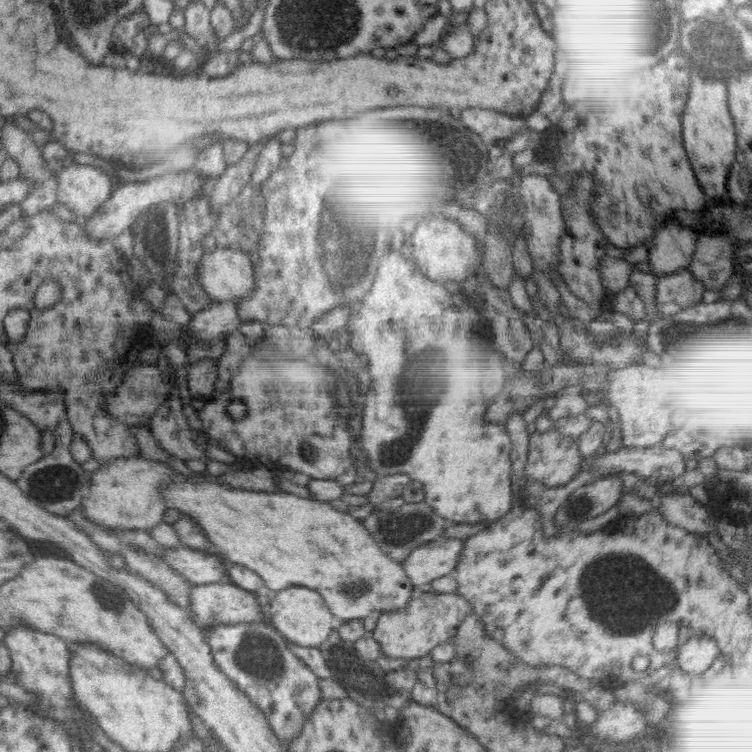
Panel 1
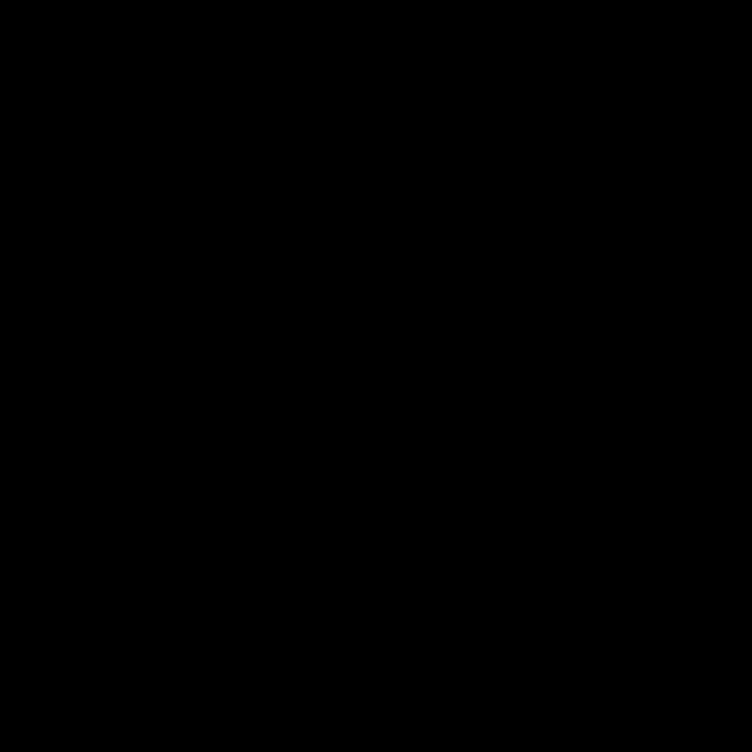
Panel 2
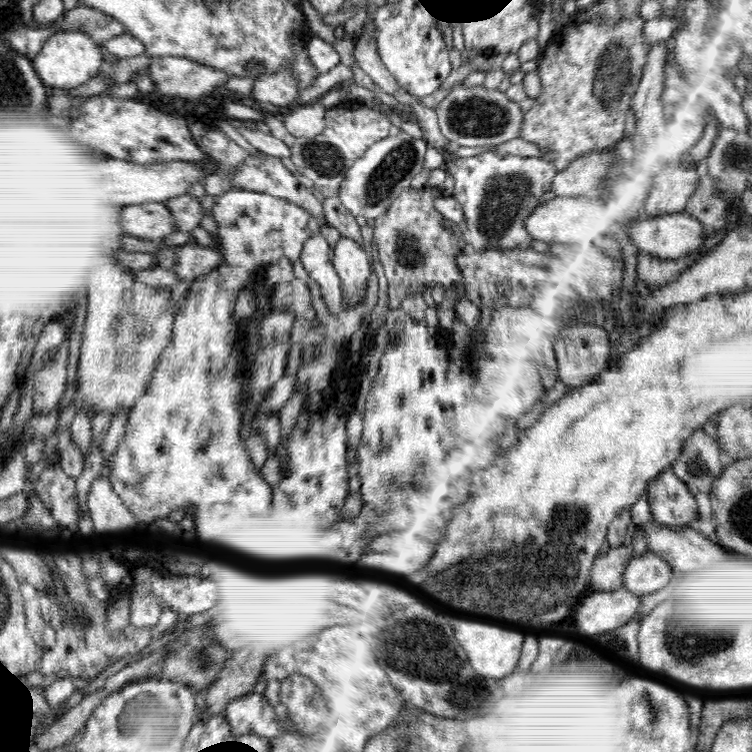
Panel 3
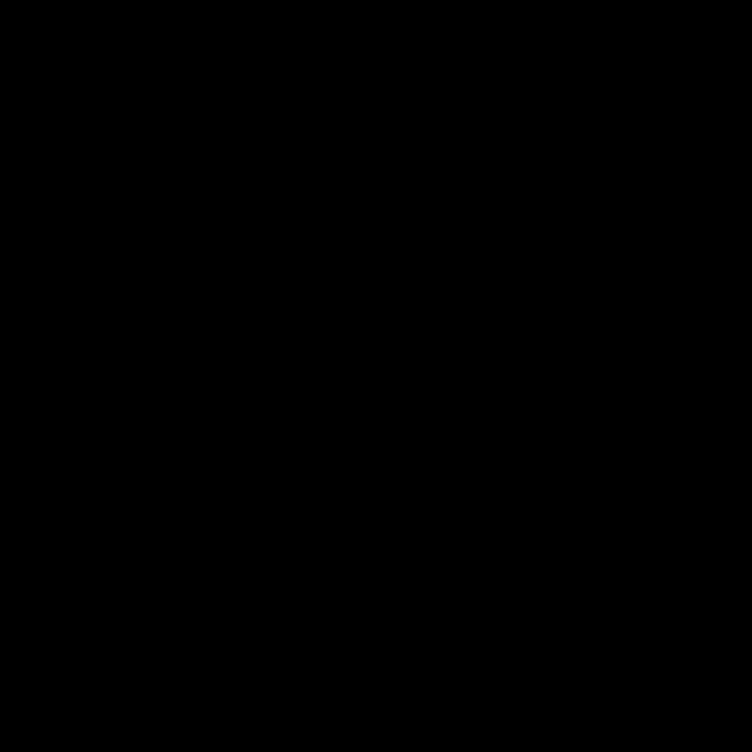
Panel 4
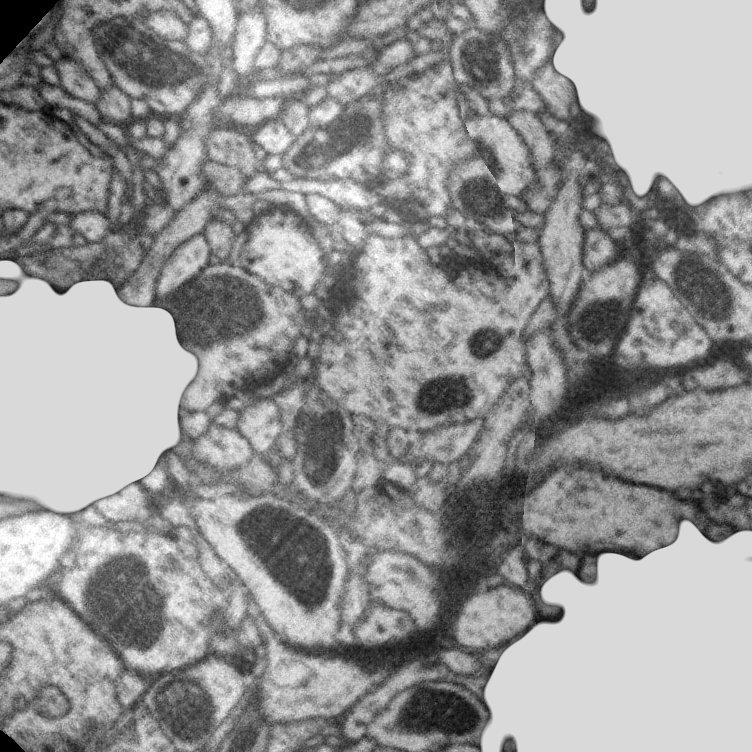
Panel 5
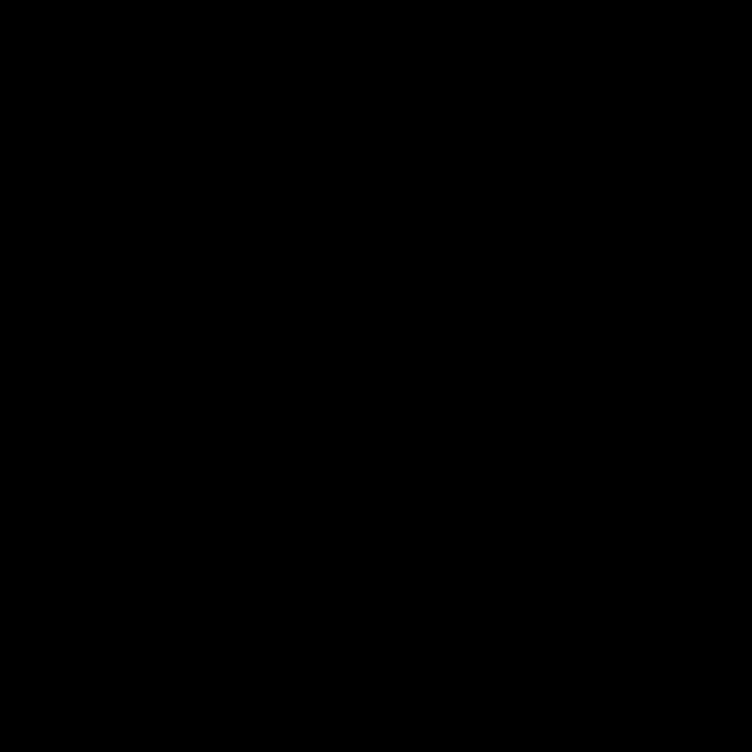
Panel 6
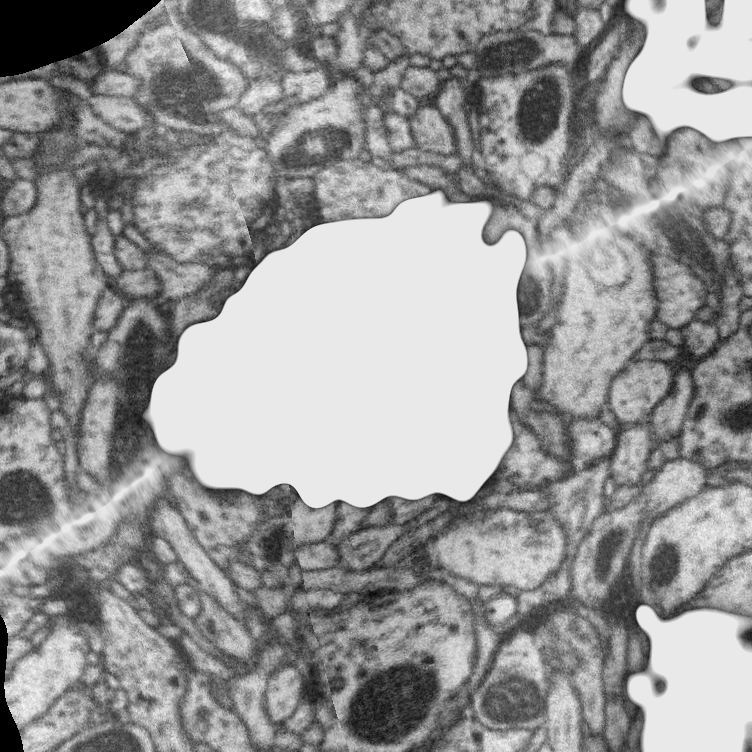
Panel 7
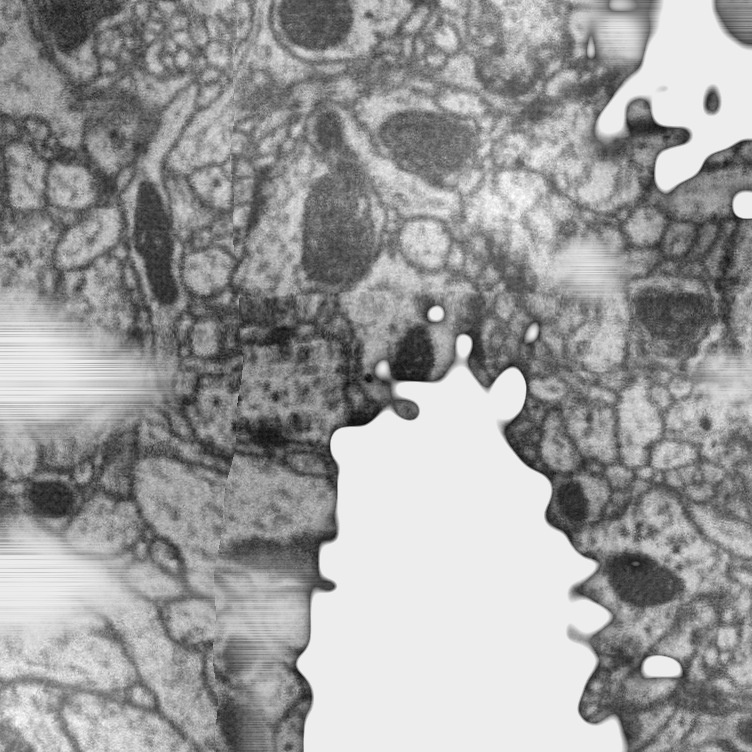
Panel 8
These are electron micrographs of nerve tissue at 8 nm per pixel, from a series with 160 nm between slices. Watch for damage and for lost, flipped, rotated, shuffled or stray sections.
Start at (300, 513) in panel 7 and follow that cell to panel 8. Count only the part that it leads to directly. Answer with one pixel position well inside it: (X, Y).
(205, 271)

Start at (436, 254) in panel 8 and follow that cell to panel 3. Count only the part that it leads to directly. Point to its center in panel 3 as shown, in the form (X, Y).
(350, 262)

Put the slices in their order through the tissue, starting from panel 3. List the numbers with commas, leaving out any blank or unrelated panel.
3, 8, 1, 7, 5

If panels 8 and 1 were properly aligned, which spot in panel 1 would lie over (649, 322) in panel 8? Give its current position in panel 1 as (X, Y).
(666, 349)

